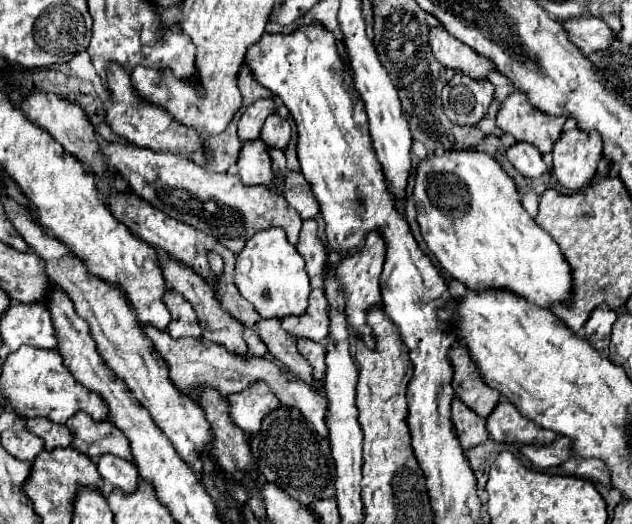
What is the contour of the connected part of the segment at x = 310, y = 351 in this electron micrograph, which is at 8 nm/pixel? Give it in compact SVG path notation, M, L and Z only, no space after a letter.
M297 339L299 353L313 365L313 377L321 379L325 375L325 349L321 343L313 343L309 339Z

